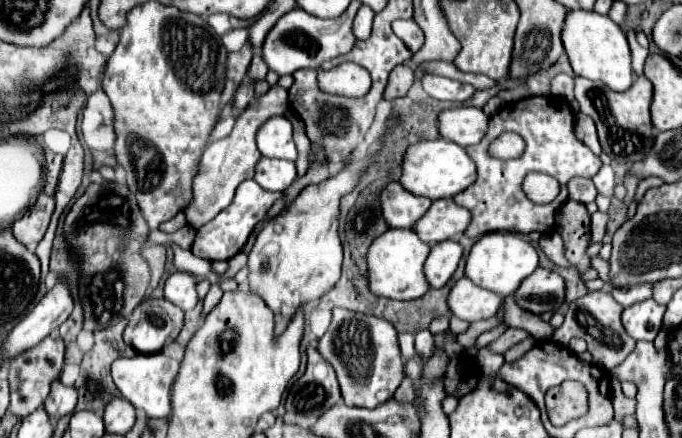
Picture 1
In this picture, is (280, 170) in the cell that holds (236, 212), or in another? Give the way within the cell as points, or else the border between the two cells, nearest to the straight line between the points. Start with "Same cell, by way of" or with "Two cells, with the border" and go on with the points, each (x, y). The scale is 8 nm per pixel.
Two cells, with the border (254, 179), (263, 189), (283, 195)

